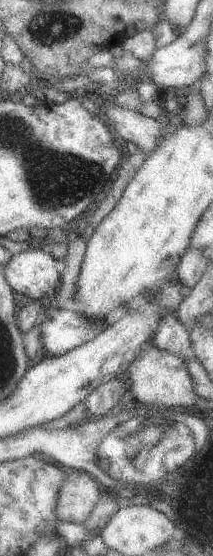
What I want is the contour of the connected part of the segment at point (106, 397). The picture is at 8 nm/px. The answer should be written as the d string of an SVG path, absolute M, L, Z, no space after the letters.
M124 376L102 383L99 388L89 392L82 399L85 407L87 407L87 415L94 417L108 413L113 405L119 403L125 391L127 391L127 385Z

